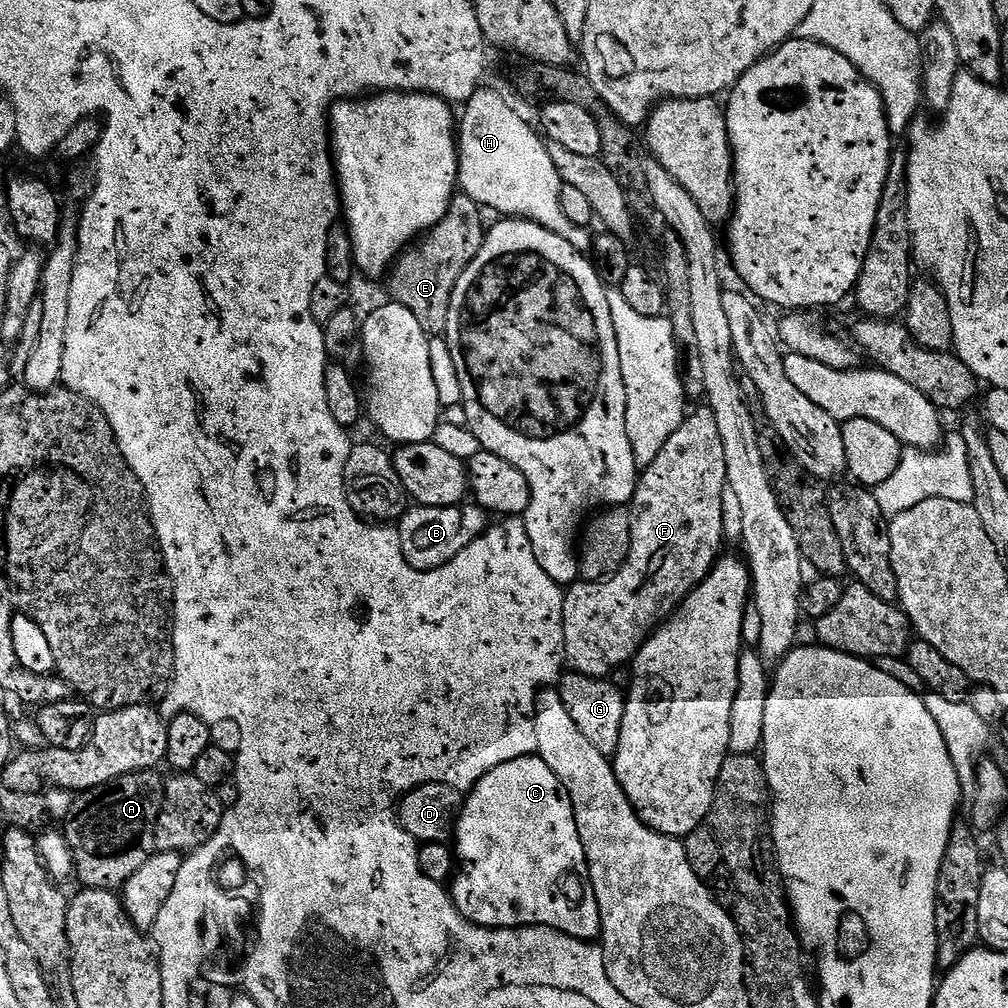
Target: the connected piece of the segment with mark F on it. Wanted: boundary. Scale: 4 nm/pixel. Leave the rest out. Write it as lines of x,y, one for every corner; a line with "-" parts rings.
701,406
687,413
684,421
674,430
670,442
662,446
662,454
650,466
639,473
636,481
636,492
630,501
630,511
632,514
632,541
630,542
630,554
626,562
616,571
609,580
599,582
577,582
565,591
564,609
562,618
564,619
564,658
567,667
574,672
581,672
583,676
598,676
601,678
611,677
612,671
618,666
629,663
644,645
645,640
679,608
681,602
688,597
692,589
697,588
703,580
708,577
712,570
712,565
716,563
721,555
720,543
725,543
726,537
723,532
722,520
722,492
723,487
728,484
726,474
726,450
722,446
722,430
718,430
718,421
714,418
714,410
707,406

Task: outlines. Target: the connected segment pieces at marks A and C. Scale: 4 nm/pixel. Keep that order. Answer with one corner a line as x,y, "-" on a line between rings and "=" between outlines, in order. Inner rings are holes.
137,771
128,773
114,781
108,781
104,785
79,793
75,797
73,805
67,808
62,825
62,831
66,842
72,851
75,879
81,880
84,888
101,888
107,892
123,889
124,883
156,852
156,823
160,817
160,811
164,805
164,781
159,771
=
538,755
514,758
494,766
464,796
464,809
456,823
454,855
458,871
450,884
456,908
471,924
483,928
553,928
579,940
600,940
602,918
598,898
588,873
586,850
578,838
570,794
558,782
558,774

